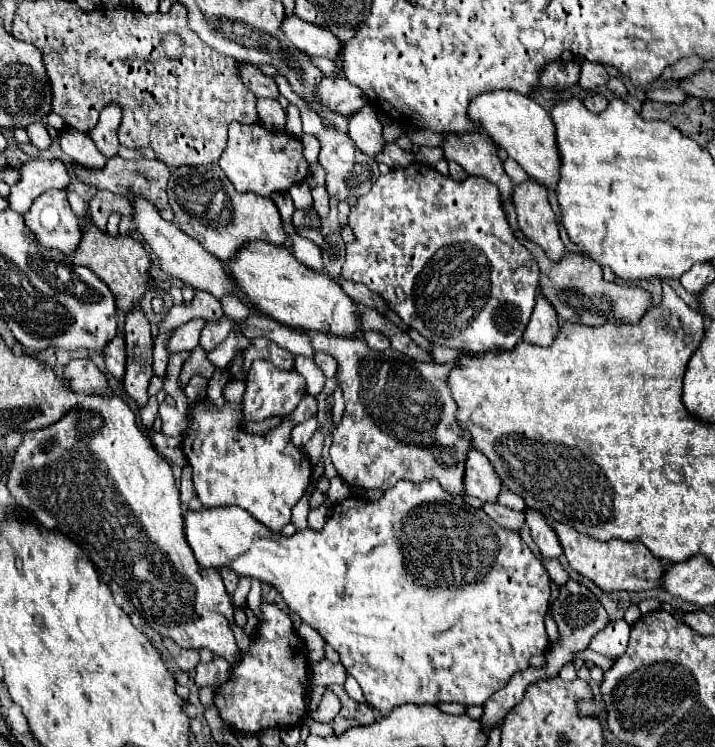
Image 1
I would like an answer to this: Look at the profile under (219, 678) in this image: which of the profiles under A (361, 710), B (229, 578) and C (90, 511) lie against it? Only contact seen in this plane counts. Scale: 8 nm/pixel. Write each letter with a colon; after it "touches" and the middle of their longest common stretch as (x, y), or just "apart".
A: apart
B: apart
C: touches (223, 658)

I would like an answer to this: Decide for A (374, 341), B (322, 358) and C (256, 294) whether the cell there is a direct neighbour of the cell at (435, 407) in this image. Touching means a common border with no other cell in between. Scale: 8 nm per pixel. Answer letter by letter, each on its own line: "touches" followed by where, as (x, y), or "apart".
A: touches (370, 347)
B: touches (332, 356)
C: touches (327, 334)

